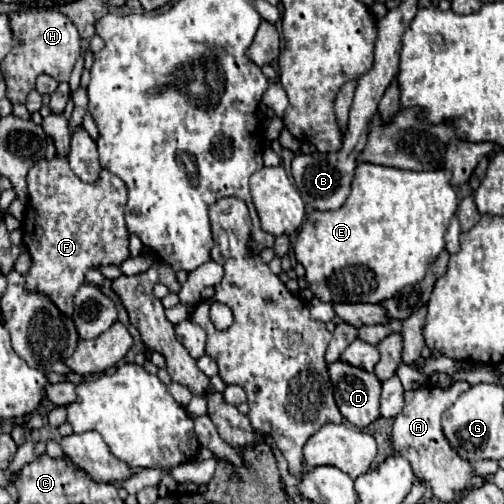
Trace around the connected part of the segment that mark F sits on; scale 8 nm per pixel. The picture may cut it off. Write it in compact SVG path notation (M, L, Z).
M66 156L36 162L28 172L28 200L22 218L22 242L32 258L32 266L24 276L28 292L44 292L66 316L72 316L72 298L86 282L86 272L98 266L120 266L128 258L128 230L124 224L124 208L128 200L126 184L108 172L100 170L96 182L82 182L70 168Z

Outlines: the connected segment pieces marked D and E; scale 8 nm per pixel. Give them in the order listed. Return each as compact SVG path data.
M344 362L328 366L334 384L334 398L340 414L356 428L366 428L380 418L380 380Z
M360 162L352 180L352 192L344 206L332 212L312 212L294 242L296 260L306 270L306 280L314 298L326 304L380 304L396 296L400 288L422 280L428 266L446 246L444 232L458 206L450 179L451 172L448 170L412 172Z

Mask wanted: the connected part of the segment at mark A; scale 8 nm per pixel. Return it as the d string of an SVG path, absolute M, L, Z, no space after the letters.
M460 380L454 382L450 388L438 388L438 386L424 386L420 390L410 390L404 394L406 406L404 410L394 418L394 430L392 430L392 440L394 440L394 450L396 454L404 456L410 464L412 470L418 478L422 478L434 492L434 496L442 502L454 500L464 488L468 486L482 486L484 478L472 476L472 466L470 462L458 458L458 454L450 448L448 440L442 434L440 418L444 410L448 410L456 398L470 388L468 382Z

